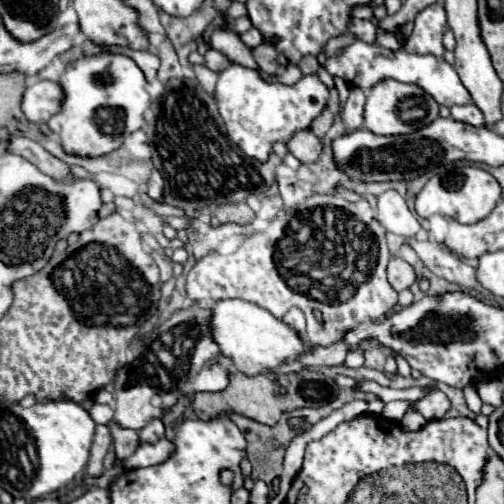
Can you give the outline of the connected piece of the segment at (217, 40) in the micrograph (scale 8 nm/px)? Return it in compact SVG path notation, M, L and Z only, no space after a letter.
M216 29L210 37L212 47L216 47L220 53L224 53L232 63L252 67L256 69L256 61L252 57L250 47L246 47L240 39L240 35L232 29Z

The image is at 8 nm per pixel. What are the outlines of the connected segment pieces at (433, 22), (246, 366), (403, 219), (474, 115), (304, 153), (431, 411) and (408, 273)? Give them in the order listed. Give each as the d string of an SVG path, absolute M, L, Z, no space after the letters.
M436 1L426 9L418 11L414 17L414 29L404 41L402 49L414 55L444 55L442 37L448 31L448 19L444 3Z
M220 299L210 305L210 333L220 353L232 361L232 369L244 375L258 375L266 369L274 371L282 365L282 361L294 361L298 355L308 353L310 345L306 345L294 329L290 329L280 319L272 317L266 309L260 309L242 299Z
M388 189L378 197L378 221L390 233L402 237L414 237L420 231L416 215L408 209L404 197L394 189Z
M474 103L452 105L452 119L464 121L464 123L470 123L470 125L476 125L476 127L484 125L484 115L482 115L482 111Z
M302 129L298 133L294 133L294 137L286 143L292 151L294 157L298 157L302 163L312 163L320 157L322 151L322 143L316 135L312 135L310 129Z
M430 389L422 399L412 403L412 409L418 411L426 421L442 419L450 409L450 399L440 389Z
M390 257L390 263L388 263L388 281L390 281L390 285L396 291L408 289L416 281L414 267L410 263L406 263L402 257Z

